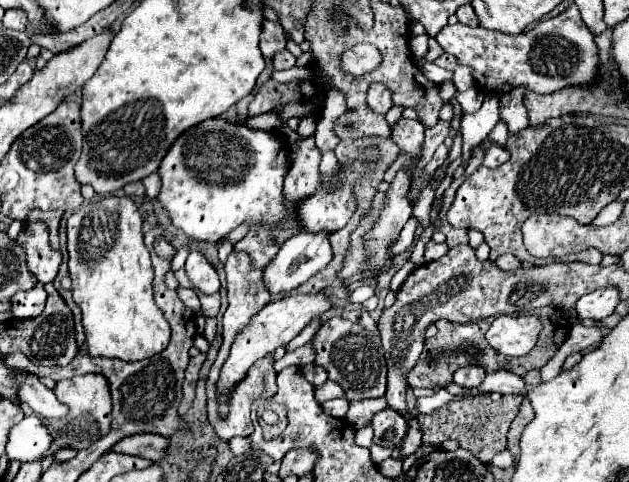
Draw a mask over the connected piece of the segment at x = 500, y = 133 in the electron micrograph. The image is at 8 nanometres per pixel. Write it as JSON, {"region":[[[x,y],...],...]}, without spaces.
{"region":[[[499,122],[495,128],[493,128],[493,132],[487,136],[487,140],[489,142],[497,142],[497,146],[505,146],[505,142],[507,142],[507,128],[505,128],[505,124],[503,122]]]}

